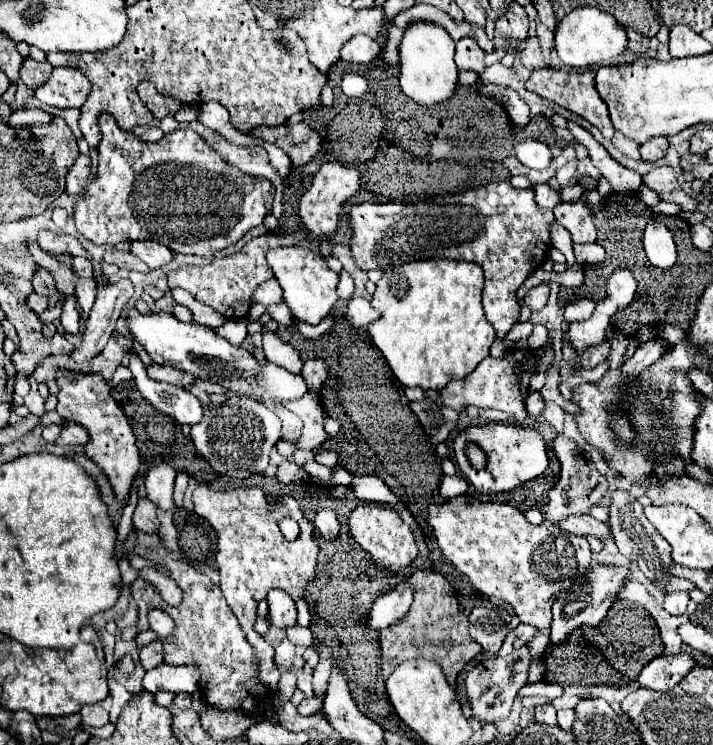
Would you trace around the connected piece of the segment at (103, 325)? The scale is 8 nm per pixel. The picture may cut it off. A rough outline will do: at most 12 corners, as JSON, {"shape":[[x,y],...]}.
{"shape":[[134,286],[98,288],[82,342],[70,352],[88,362],[104,350]]}

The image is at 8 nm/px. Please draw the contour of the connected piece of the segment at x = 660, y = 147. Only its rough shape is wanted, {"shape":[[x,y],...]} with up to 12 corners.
{"shape":[[656,136],[640,146],[642,160],[666,156],[668,140]]}

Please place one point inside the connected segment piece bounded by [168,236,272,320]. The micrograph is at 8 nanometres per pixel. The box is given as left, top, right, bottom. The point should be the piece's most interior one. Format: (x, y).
(227, 284)

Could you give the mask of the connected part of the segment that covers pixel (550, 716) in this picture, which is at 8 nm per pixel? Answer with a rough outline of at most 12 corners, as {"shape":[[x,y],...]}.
{"shape":[[550,704],[536,706],[540,724],[556,724],[556,710]]}

